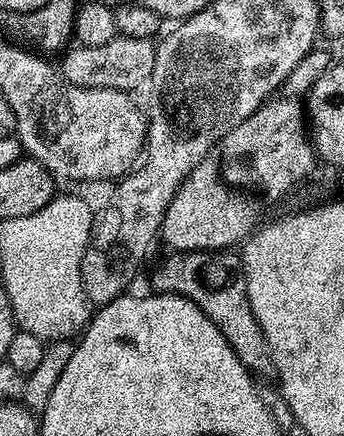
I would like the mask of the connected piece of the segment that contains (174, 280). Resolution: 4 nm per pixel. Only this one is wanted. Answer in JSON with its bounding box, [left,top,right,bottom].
[150,250,275,383]

